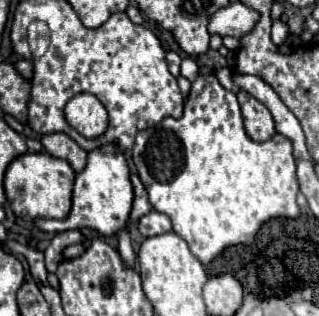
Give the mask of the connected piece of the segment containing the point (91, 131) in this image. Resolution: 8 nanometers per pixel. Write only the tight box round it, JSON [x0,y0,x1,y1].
[66,92,108,138]

